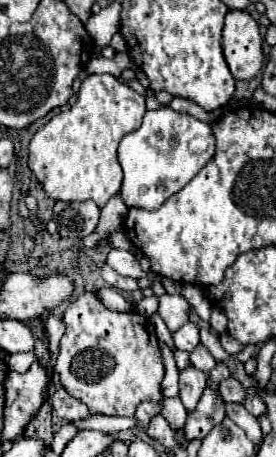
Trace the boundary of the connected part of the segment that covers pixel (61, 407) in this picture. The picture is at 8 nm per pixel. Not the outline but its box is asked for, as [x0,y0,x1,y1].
[50,388,90,422]

